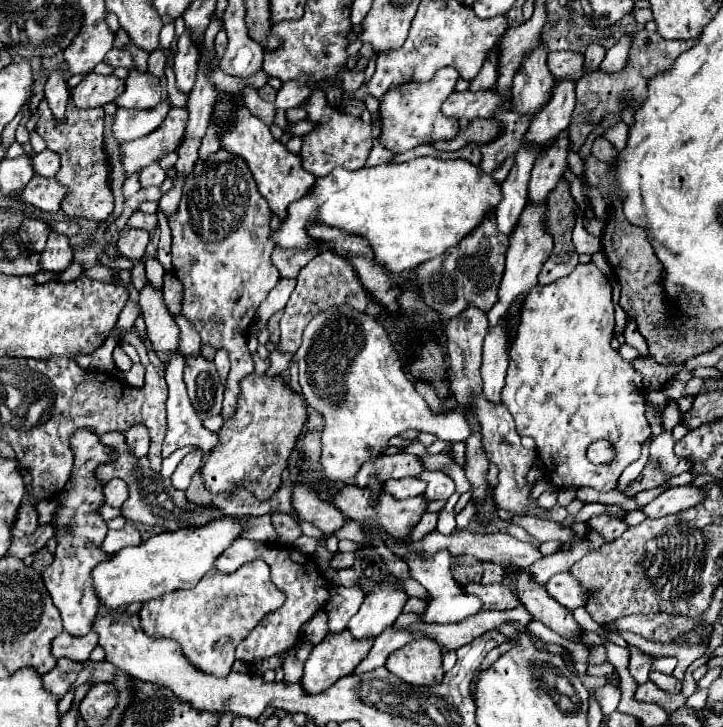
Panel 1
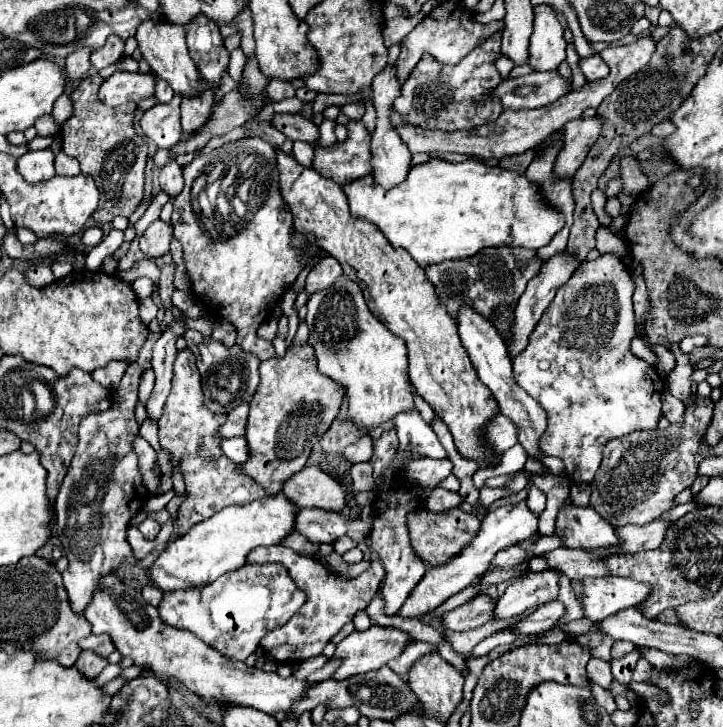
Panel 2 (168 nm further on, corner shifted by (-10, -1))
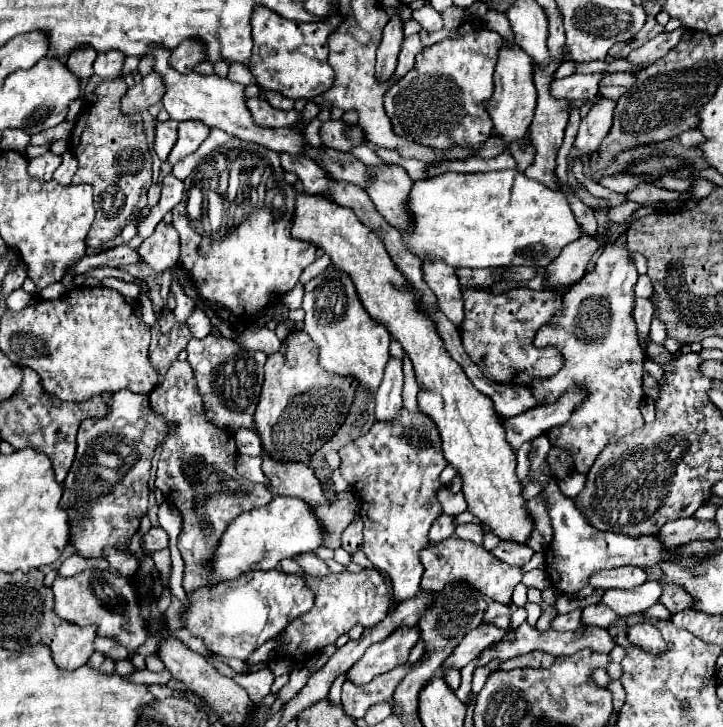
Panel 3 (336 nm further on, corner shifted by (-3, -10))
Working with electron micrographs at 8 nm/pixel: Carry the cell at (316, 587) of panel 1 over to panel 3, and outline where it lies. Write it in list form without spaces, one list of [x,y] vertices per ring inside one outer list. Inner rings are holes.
[[[293,560],[279,562],[279,570],[285,574],[293,574],[305,580],[305,584],[315,594],[315,606],[305,612],[303,616],[295,618],[277,638],[277,650],[283,658],[289,662],[305,662],[311,660],[315,654],[319,654],[327,644],[335,644],[335,640],[341,634],[347,634],[355,624],[361,624],[365,628],[375,626],[379,620],[383,620],[391,608],[391,594],[387,588],[385,578],[379,570],[361,570],[357,574],[343,572],[343,574],[329,574],[323,578],[305,574],[303,568]]]

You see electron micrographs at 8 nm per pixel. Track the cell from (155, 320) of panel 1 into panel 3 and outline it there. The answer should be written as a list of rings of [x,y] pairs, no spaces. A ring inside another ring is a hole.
[[[175,360],[171,364],[161,386],[151,392],[151,408],[155,414],[165,418],[169,428],[167,438],[161,442],[155,486],[165,494],[165,500],[181,512],[183,530],[179,534],[177,548],[185,560],[183,588],[185,592],[193,592],[201,586],[215,584],[215,580],[209,580],[205,560],[215,552],[225,526],[241,512],[269,504],[273,494],[263,484],[241,482],[241,476],[235,472],[235,440],[229,432],[205,418],[203,400],[187,362]]]

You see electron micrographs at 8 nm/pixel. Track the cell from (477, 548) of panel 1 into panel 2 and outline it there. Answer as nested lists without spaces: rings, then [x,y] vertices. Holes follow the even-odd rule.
[[[554,549],[546,553],[546,559],[552,567],[564,571],[570,579],[586,579],[586,577],[606,577],[610,575],[604,559],[596,559],[594,555],[582,549]]]

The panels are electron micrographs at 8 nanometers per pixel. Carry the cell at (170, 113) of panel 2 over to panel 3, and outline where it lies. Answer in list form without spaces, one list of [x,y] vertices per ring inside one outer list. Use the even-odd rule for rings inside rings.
[[[165,120],[165,122],[157,122],[155,126],[155,144],[153,150],[157,152],[159,160],[165,162],[173,144],[177,140],[177,122],[175,120]]]

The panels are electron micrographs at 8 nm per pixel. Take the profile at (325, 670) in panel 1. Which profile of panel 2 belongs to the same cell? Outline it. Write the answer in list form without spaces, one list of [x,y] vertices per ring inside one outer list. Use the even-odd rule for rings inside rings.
[[[372,625],[366,631],[354,631],[354,633],[350,633],[336,647],[334,659],[340,659],[342,665],[334,673],[334,679],[346,679],[346,677],[352,677],[352,675],[362,675],[362,673],[380,669],[390,659],[398,657],[404,651],[404,647],[406,647],[408,641],[410,641],[410,635],[404,633],[404,631],[400,631],[400,629],[394,629],[394,627],[378,627],[378,625]]]

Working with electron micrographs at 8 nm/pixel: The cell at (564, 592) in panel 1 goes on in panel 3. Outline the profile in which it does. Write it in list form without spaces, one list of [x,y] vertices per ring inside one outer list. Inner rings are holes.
[[[645,582],[635,590],[605,590],[601,596],[601,604],[609,606],[619,616],[629,616],[657,604],[659,596],[661,586],[657,582]]]

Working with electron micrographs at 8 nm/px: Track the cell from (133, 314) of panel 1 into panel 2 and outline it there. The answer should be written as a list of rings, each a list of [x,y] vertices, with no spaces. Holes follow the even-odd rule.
[[[154,221],[146,233],[140,237],[140,249],[146,257],[162,257],[170,251],[170,241],[172,241],[172,225],[164,221]]]

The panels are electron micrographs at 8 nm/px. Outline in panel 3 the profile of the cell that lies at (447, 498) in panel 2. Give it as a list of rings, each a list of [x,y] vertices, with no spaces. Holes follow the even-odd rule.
[[[441,514],[439,520],[435,520],[433,526],[431,526],[431,530],[429,530],[429,540],[431,540],[431,542],[441,542],[441,540],[453,536],[453,532],[455,532],[453,520],[455,520],[455,518],[451,518],[451,516],[447,516],[447,514]]]

